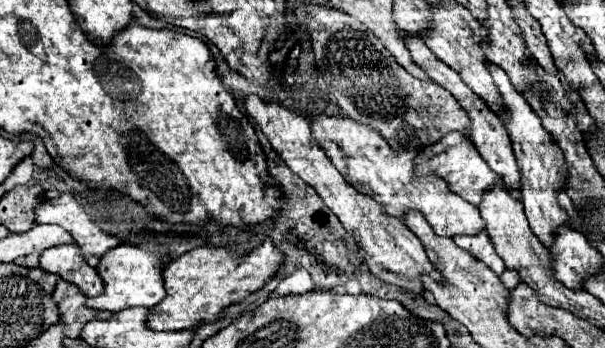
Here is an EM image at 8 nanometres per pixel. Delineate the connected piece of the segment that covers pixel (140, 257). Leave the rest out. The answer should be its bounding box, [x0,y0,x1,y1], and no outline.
[87,243,167,311]

